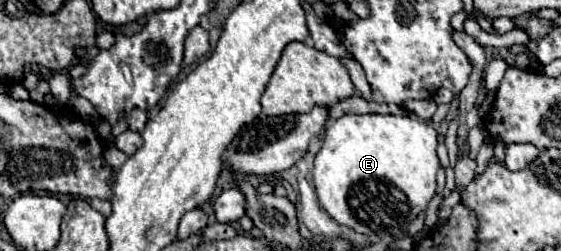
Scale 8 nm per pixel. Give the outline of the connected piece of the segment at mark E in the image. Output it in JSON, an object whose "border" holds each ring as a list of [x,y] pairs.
{"border":[[[344,115],[334,119],[326,127],[324,145],[314,159],[314,187],[318,199],[332,219],[362,235],[398,235],[428,207],[428,201],[436,193],[436,173],[440,169],[436,145],[436,131],[422,119],[404,115]]]}

